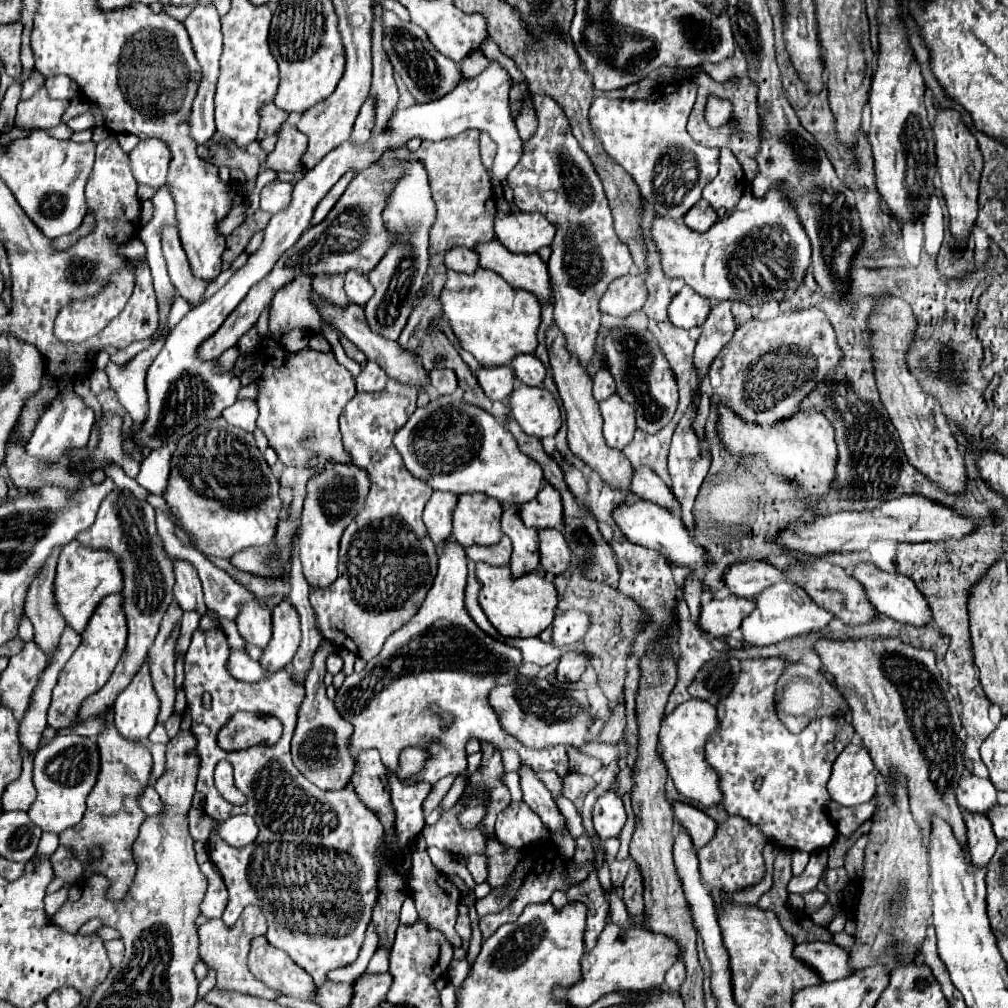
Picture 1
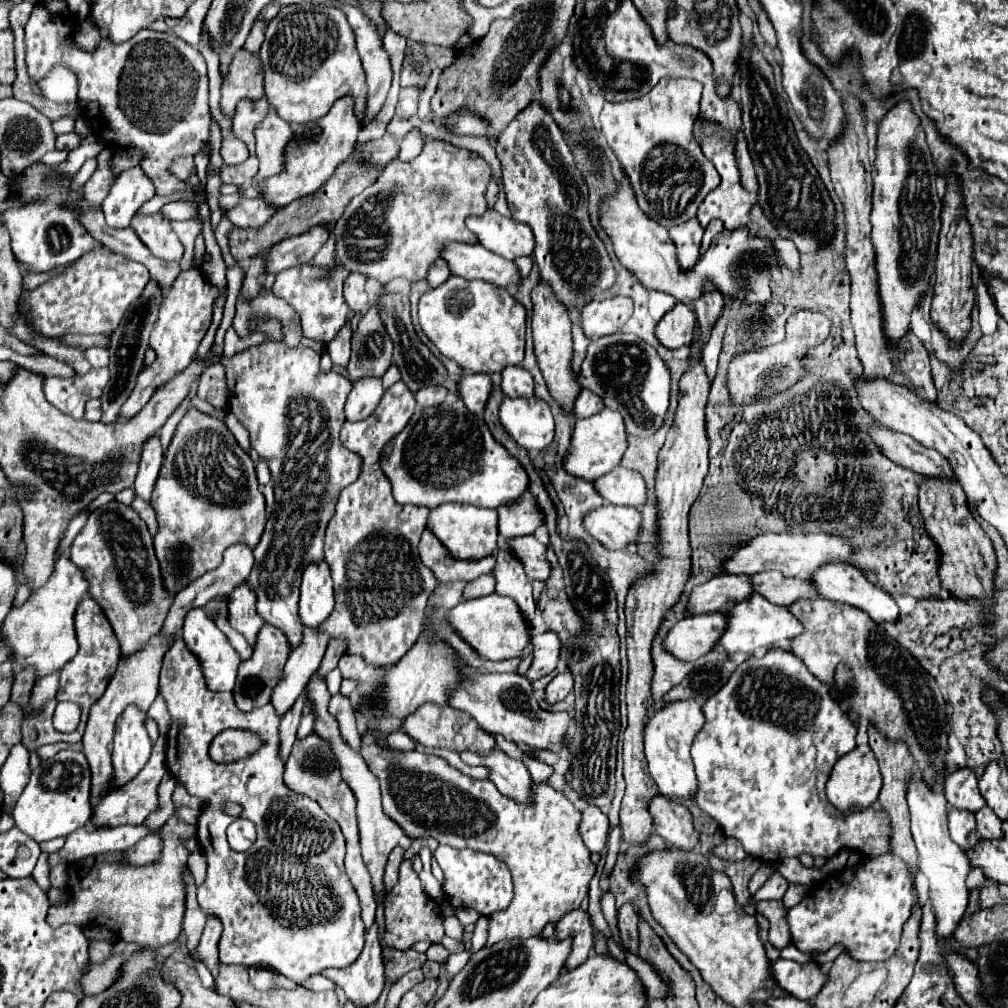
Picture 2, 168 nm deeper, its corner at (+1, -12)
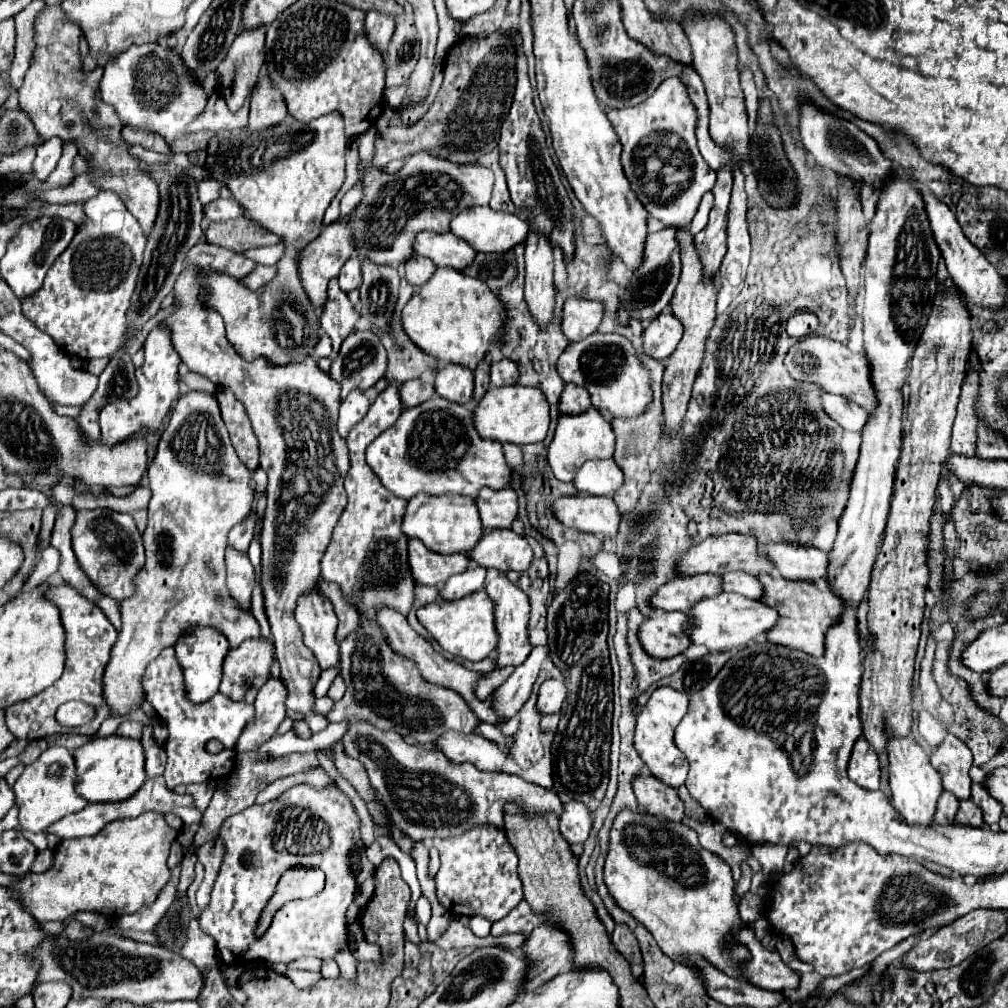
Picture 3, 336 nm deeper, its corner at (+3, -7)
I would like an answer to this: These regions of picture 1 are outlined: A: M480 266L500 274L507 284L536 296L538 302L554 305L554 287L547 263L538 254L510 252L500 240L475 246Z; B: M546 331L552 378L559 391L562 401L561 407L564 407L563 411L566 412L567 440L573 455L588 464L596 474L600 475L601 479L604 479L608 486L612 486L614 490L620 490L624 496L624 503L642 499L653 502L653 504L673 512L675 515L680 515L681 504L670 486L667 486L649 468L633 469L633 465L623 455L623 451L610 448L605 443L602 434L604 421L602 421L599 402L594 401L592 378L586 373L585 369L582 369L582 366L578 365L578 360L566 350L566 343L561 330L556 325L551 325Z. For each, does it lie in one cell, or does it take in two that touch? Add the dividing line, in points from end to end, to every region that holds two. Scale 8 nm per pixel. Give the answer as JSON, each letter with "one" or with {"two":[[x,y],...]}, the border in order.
{"A":"one","B":{"two":[[634,469],[630,479],[630,487],[638,498]]}}

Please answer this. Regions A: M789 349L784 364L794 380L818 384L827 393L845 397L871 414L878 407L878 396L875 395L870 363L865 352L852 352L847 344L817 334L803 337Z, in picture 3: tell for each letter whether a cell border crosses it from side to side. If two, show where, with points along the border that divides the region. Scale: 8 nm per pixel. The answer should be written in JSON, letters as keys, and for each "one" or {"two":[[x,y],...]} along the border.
{"A":"one"}

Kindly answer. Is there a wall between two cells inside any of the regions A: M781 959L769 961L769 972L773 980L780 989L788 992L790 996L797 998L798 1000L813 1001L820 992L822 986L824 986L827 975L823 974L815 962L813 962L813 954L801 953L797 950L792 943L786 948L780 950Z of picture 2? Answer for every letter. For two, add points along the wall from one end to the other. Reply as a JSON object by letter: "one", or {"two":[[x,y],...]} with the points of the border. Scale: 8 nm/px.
{"A":{"two":[[781,959],[790,958],[799,962],[811,961]]}}

